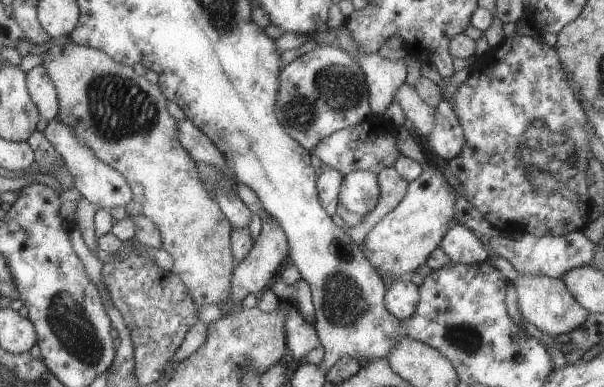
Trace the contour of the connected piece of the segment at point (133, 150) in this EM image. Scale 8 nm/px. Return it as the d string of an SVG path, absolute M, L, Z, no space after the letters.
M73 42L54 45L40 59L56 87L58 119L74 129L76 139L92 149L100 162L118 171L128 181L133 192L133 201L141 206L141 214L156 225L162 237L162 248L172 256L174 265L171 272L180 277L182 283L188 287L194 303L197 306L228 303L232 269L236 265L231 249L233 228L228 217L204 187L196 161L180 143L178 120L168 113L168 99L159 85L150 83L144 75L138 75L132 66L114 61L108 53Z

